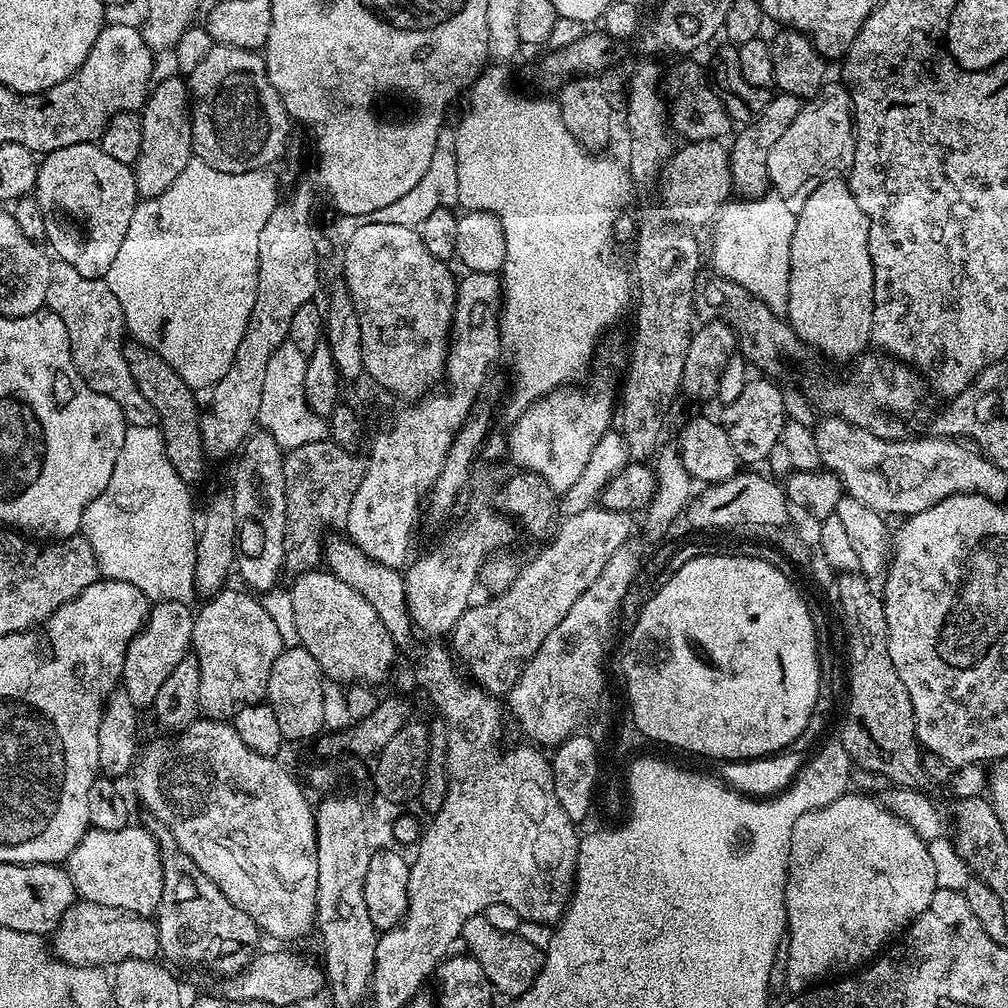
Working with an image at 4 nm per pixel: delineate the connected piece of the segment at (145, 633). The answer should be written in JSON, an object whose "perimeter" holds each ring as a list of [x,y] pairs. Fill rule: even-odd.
{"perimeter":[[[161,600],[159,602],[153,603],[150,608],[150,615],[144,622],[143,628],[140,629],[140,633],[137,634],[131,642],[128,644],[128,649],[126,650],[126,662],[124,663],[124,674],[122,677],[122,691],[126,694],[130,694],[130,698],[138,706],[148,706],[155,705],[156,699],[158,698],[158,690],[162,690],[162,682],[166,682],[166,678],[170,678],[170,670],[174,670],[174,666],[178,666],[178,662],[182,662],[182,658],[191,649],[192,646],[192,621],[194,619],[193,609],[188,609],[189,605],[182,600]]]}

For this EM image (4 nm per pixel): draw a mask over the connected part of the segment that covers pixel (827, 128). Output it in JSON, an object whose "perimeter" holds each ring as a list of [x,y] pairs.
{"perimeter":[[[825,83],[817,96],[805,99],[798,116],[786,129],[786,134],[774,142],[770,158],[766,158],[766,170],[771,191],[799,214],[806,206],[806,198],[814,194],[821,180],[839,177],[847,173],[854,162],[856,149],[856,125],[852,111],[852,93],[843,83]]]}

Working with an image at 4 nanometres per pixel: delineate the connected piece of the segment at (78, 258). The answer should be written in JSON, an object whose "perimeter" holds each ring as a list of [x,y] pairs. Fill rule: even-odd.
{"perimeter":[[[96,142],[62,146],[53,152],[43,153],[36,170],[34,199],[41,208],[41,218],[45,222],[44,240],[47,247],[53,253],[56,251],[55,255],[59,259],[74,266],[82,278],[98,280],[107,277],[114,257],[122,247],[122,238],[126,238],[126,230],[130,230],[130,218],[137,205],[133,169],[110,158],[110,154],[106,154]]]}

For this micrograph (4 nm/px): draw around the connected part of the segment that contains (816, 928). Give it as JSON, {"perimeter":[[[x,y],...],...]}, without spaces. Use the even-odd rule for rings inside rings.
{"perimeter":[[[845,794],[830,802],[830,806],[822,806],[802,814],[798,822],[794,822],[794,834],[790,834],[790,858],[788,859],[788,885],[786,886],[786,898],[784,909],[788,915],[786,935],[789,938],[789,966],[788,979],[794,985],[808,986],[819,976],[827,974],[831,968],[852,968],[859,969],[869,962],[877,959],[880,947],[901,930],[907,929],[909,923],[921,916],[930,906],[930,898],[937,890],[934,862],[931,861],[928,853],[928,844],[914,831],[911,826],[905,824],[891,812],[883,803],[871,800],[868,796],[852,796]]]}

